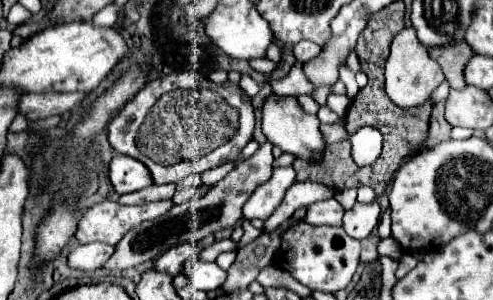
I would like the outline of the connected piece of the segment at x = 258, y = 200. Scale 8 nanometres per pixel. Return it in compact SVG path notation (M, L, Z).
M275 167L273 177L255 189L253 197L249 197L247 205L243 207L245 219L267 219L275 207L281 203L285 191L295 183L293 167Z

